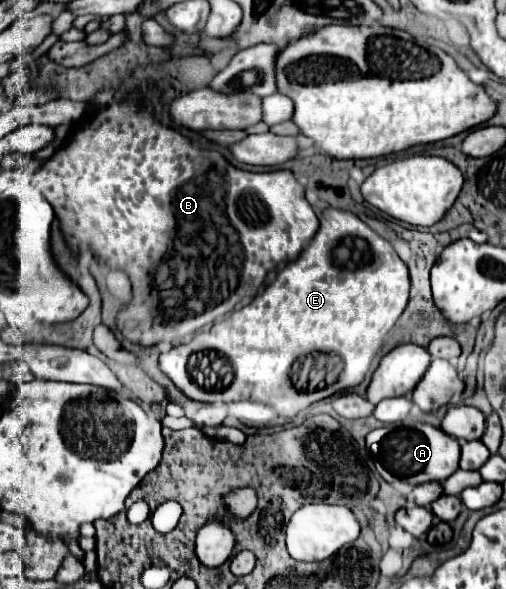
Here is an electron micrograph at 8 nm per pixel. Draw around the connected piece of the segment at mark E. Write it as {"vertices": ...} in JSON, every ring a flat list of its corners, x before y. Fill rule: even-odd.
{"vertices":[[326,208,322,218,320,218,320,228,316,232,316,236,312,238,312,242,302,250,302,254,290,262,278,276,276,280,264,290,262,296,256,296,248,306,240,308,240,310,234,310,232,316,228,320,222,320,222,322,216,322,208,332,200,332,196,334,188,344,180,344,180,346,174,346,170,352,162,354,160,356,160,370,174,382,174,386,190,400,198,400,198,402,236,402,236,400,250,400,250,402,260,402,260,404,268,404,276,410,278,416,282,418,292,418,296,412,300,412,302,408,306,408,308,404,312,404,314,396,316,400,322,400,330,394,334,394,338,388,346,388,346,386,356,386,364,380,364,376,368,374,370,370,370,364,372,364,372,358,376,356,376,352,382,348,384,344,384,338,386,334,394,328,396,320,400,318,400,314,404,312,406,304,408,304,408,294,410,294,410,276,408,276,408,268,406,264,400,260,400,256,394,252,394,248,390,246,388,240,384,240,382,236,378,236,368,224,364,224,356,214,352,212,344,212,344,210,336,210,336,208],[312,352,322,352,322,354,338,354,338,360,342,362,342,368,340,370,334,370,334,380,326,380,326,384,322,384,324,388,318,388,318,392,306,392,306,404,300,404,298,402,298,394,296,394,296,388,290,380,290,370,292,370,292,364,294,364,294,358,300,358,300,356,310,356]]}

